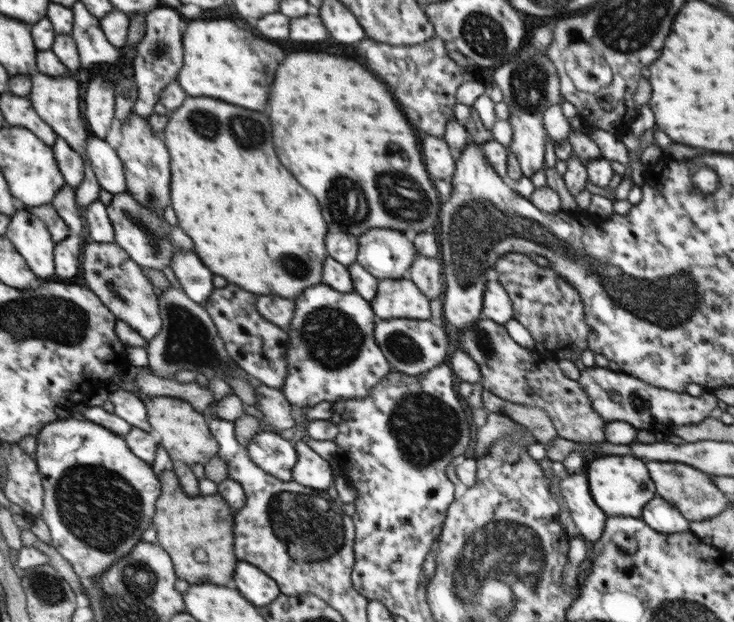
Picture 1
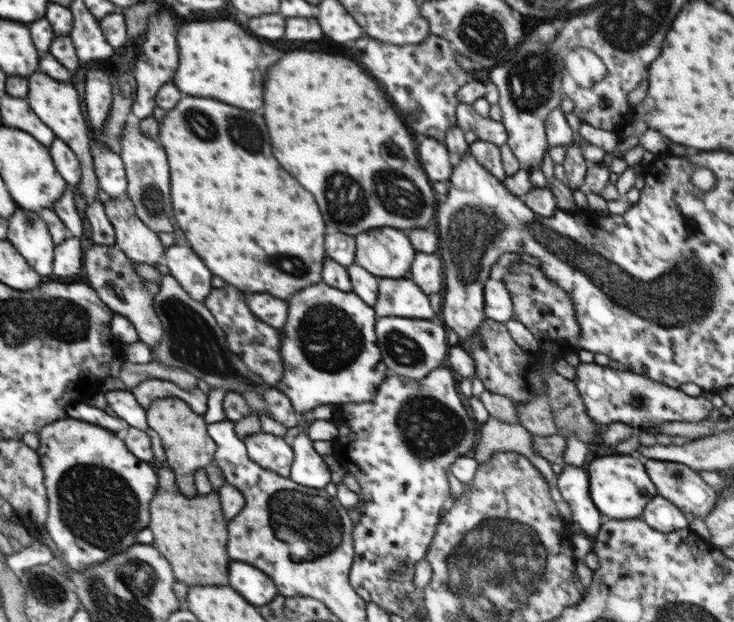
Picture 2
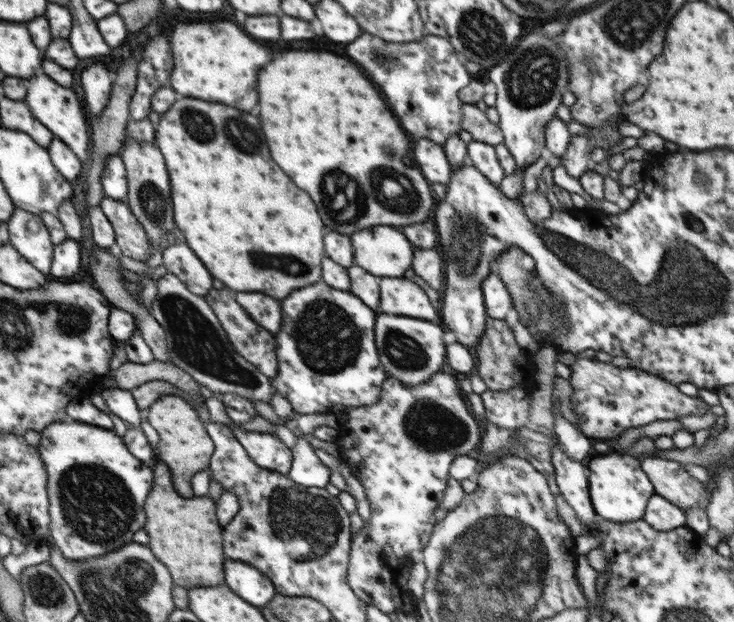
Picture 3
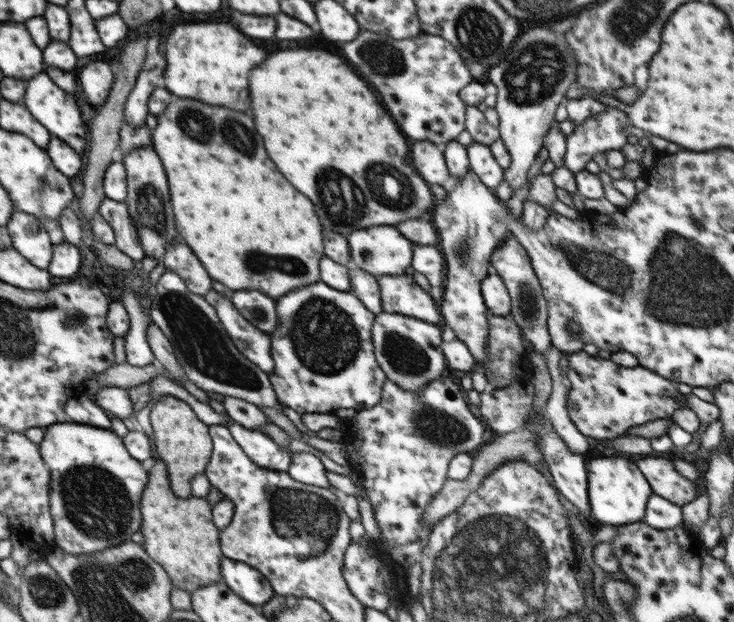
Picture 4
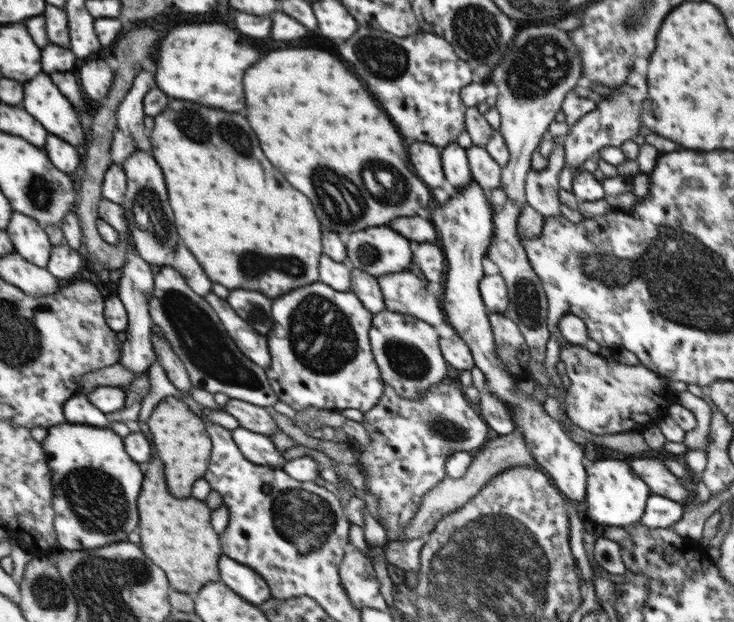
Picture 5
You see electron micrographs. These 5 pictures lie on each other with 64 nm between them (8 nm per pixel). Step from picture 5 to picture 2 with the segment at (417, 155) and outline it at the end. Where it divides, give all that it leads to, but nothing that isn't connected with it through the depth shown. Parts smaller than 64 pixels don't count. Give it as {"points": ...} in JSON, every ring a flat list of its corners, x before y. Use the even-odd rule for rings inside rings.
{"points":[[420,137,417,140,419,161,432,181,448,181,453,171,453,164,443,142,434,138]]}

